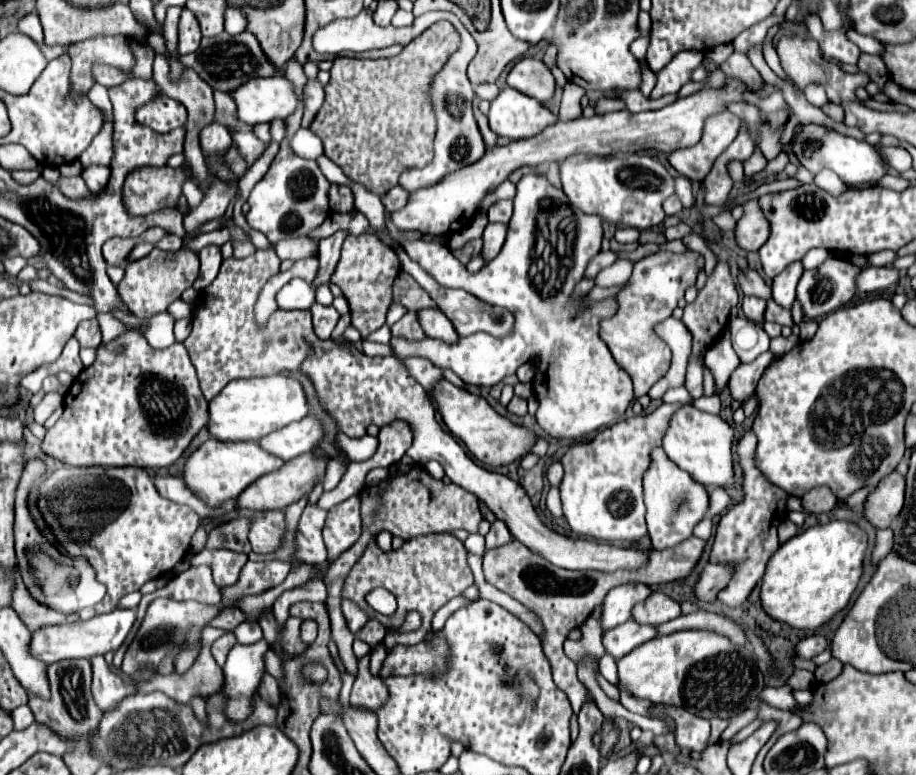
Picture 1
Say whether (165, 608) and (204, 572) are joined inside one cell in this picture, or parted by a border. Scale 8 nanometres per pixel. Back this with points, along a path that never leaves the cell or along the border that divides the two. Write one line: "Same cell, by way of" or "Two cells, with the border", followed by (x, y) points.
Two cells, with the border (142, 621), (150, 603), (153, 603), (157, 598), (181, 601), (194, 600), (199, 604), (211, 606), (219, 606), (222, 601)

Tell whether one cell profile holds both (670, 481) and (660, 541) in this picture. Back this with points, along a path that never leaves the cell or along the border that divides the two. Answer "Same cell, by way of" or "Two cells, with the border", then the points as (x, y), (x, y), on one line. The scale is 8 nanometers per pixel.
Same cell, by way of (662, 512)

